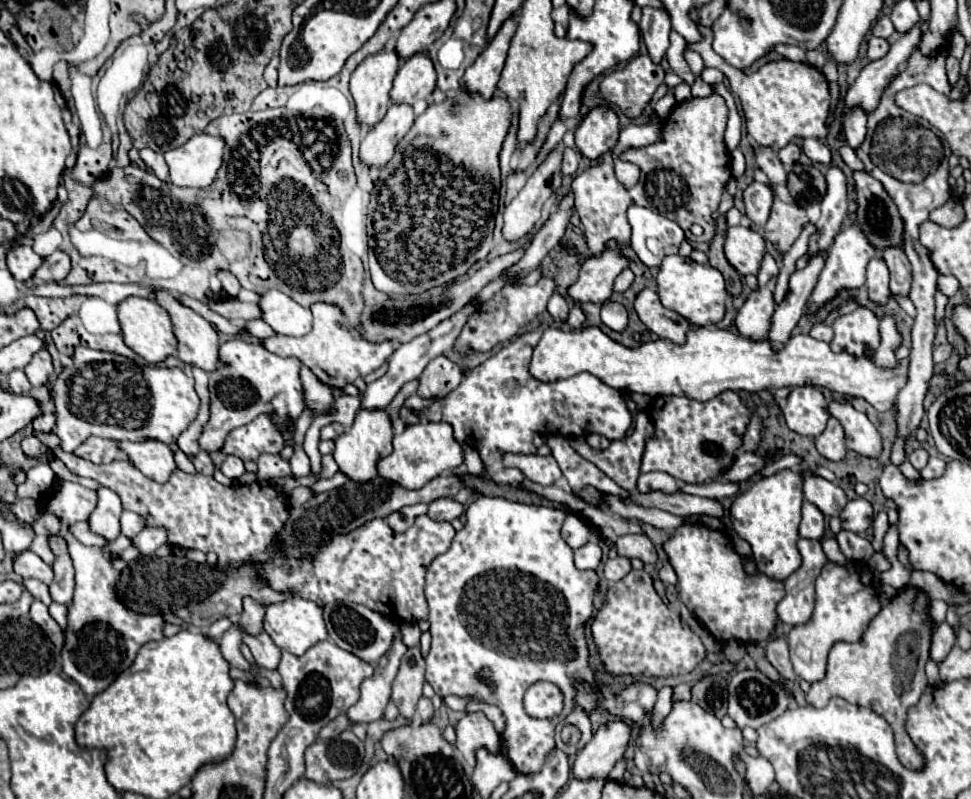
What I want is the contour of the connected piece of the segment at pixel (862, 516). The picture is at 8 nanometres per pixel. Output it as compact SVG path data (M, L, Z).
M853 498L853 500L849 500L849 504L843 508L843 512L841 512L839 518L841 518L843 530L861 534L861 532L865 532L865 530L871 526L871 522L873 522L873 508L871 508L871 504L869 504L865 498Z

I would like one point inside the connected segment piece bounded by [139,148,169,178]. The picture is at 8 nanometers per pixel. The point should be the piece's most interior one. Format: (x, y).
(154, 160)

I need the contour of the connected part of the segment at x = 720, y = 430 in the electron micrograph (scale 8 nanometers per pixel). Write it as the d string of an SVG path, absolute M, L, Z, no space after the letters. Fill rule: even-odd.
M723 392L721 396L709 402L699 402L687 396L657 396L651 402L649 418L653 422L655 434L645 442L645 450L641 458L641 472L643 474L645 472L667 472L681 482L703 484L707 480L719 480L729 470L729 464L733 464L737 450L743 442L743 434L749 424L751 412L741 402L737 392Z

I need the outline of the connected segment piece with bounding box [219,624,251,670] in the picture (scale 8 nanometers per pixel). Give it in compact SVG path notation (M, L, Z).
M233 624L225 632L225 636L221 636L221 640L219 640L221 654L225 656L225 660L229 660L231 666L241 668L241 670L251 670L249 662L241 654L241 644L243 644L243 640L241 640L241 628L239 628L239 624Z

